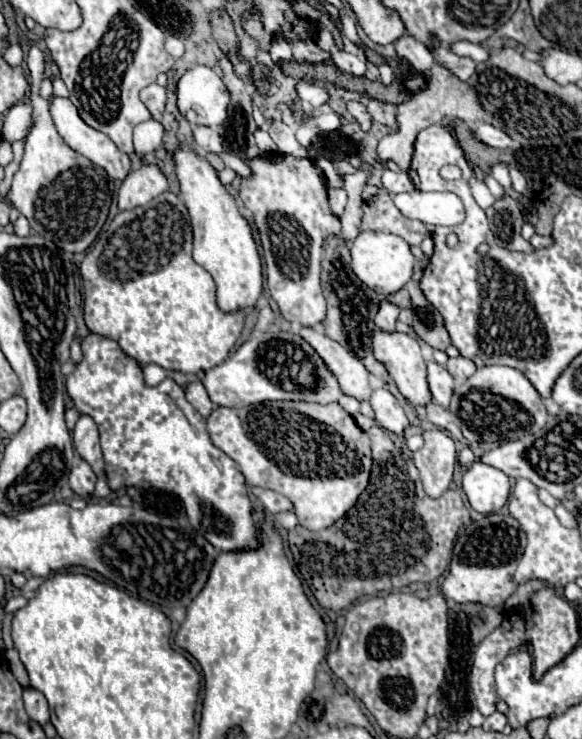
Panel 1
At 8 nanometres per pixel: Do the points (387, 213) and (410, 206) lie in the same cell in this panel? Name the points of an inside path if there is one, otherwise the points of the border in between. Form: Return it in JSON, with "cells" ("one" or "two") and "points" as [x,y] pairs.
{"cells":"two","points":[[393,197],[395,206],[401,211],[403,216],[421,221],[430,229]]}

